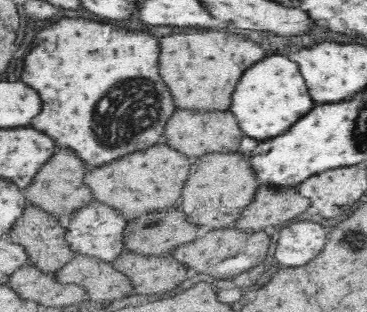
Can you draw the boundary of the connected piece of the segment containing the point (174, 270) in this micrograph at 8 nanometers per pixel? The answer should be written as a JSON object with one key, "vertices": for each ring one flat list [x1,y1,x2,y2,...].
{"vertices":[[134,254,134,266,130,264,130,258,116,258,112,266,126,274,132,286,140,286,136,288,138,296,168,292,186,280,186,266,168,258,148,258,144,254]]}

